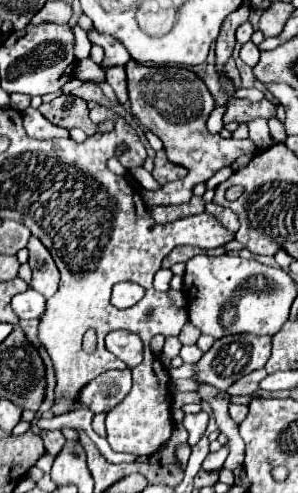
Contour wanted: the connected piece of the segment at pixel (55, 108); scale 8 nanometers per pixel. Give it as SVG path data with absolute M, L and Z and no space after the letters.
M59 95L49 103L43 103L39 107L41 115L49 119L53 125L65 127L65 129L83 129L88 135L92 136L98 131L111 131L113 123L103 123L101 127L95 125L89 118L87 111L87 101L75 95Z

